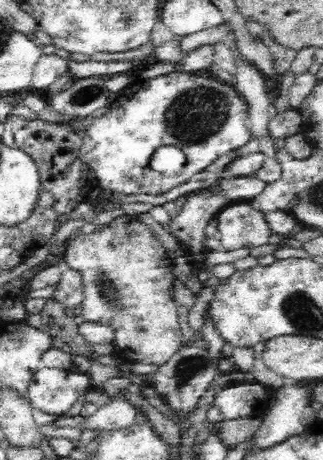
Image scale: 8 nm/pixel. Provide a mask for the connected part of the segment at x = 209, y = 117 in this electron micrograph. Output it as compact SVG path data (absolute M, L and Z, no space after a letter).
M172 72L166 75L160 75L154 78L148 78L147 80L140 79L139 81L133 81L126 86L120 93L116 103L102 112L99 113L98 117L93 119L92 125L86 130L86 136L83 138L83 144L80 147L79 158L84 160L96 174L97 180L99 181L100 189L117 191L123 197L127 195L136 195L136 193L148 193L150 195L160 195L160 193L166 193L173 187L178 185L184 185L186 181L158 181L153 178L153 174L157 174L149 167L150 159L156 149L162 147L162 145L173 145L174 147L180 148L186 157L186 163L184 169L180 171L180 179L190 179L194 173L200 173L204 171L209 165L212 165L219 157L230 153L231 151L238 151L240 147L244 147L250 139L252 139L251 133L247 128L247 119L249 113L246 111L246 103L240 99L239 92L235 88L235 85L231 83L225 83L212 75L212 79L209 77L201 77L200 75L191 75L186 72Z

